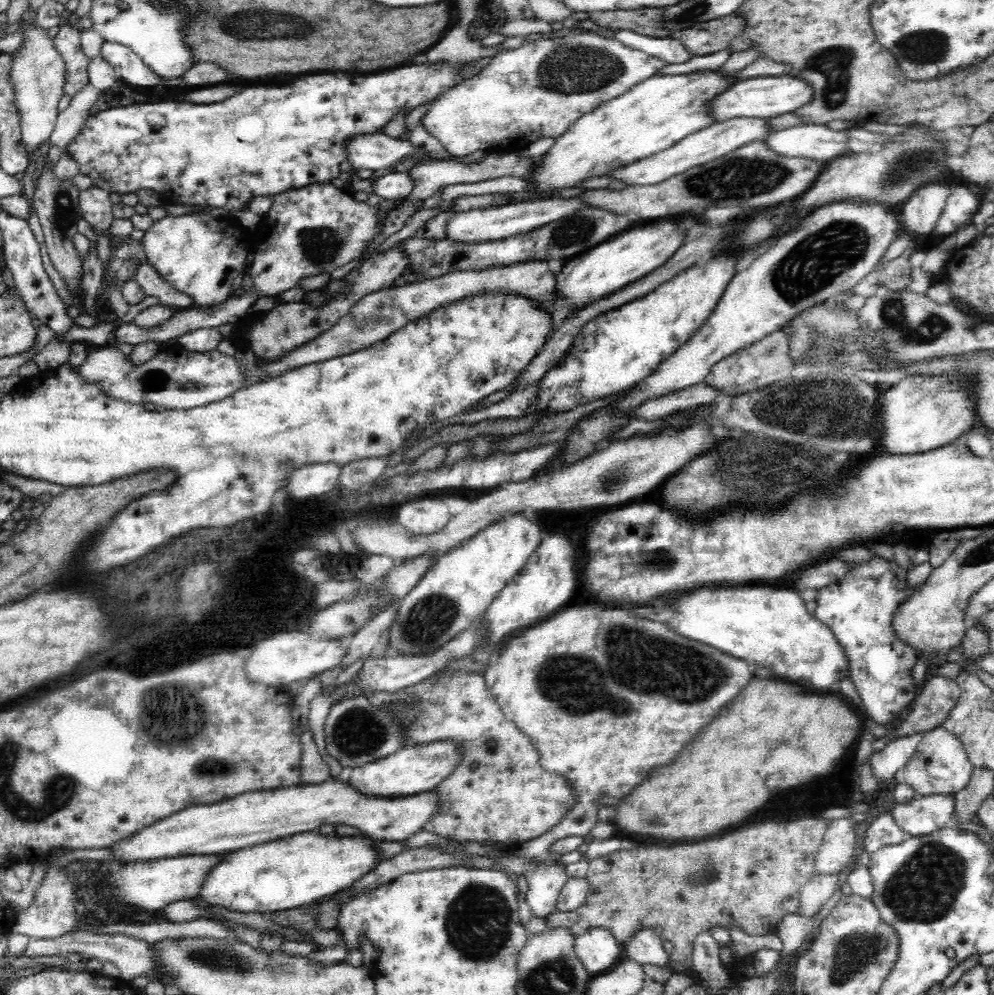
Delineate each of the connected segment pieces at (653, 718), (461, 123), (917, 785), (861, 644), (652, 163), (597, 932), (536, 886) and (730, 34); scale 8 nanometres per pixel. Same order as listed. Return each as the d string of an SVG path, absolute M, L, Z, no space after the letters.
M578 606L578 608L568 608L564 612L558 612L556 616L552 616L546 622L526 630L526 634L522 632L522 636L514 638L510 642L510 646L506 646L498 658L496 666L490 666L483 670L483 677L488 685L488 689L496 702L500 705L501 711L506 715L508 720L520 729L527 737L530 737L531 744L538 749L539 764L546 772L558 773L559 776L566 777L567 784L570 784L572 793L575 794L576 804L572 805L570 811L563 816L558 822L558 826L554 826L552 830L548 830L541 837L532 841L520 844L516 849L510 851L517 857L540 859L546 857L547 848L557 840L571 836L586 836L592 832L592 828L596 826L598 819L598 805L602 797L614 797L618 800L632 793L634 788L640 785L644 778L648 778L654 769L661 766L669 765L673 758L680 753L680 750L700 732L703 726L706 726L714 717L728 705L734 696L740 693L740 688L744 688L746 683L754 676L752 664L742 661L732 656L722 654L720 650L710 646L702 646L701 642L682 638L680 634L674 634L672 630L666 630L667 626L662 626L660 622L648 622L648 620L640 620L636 622L632 616L628 616L626 610L606 610L602 606Z
M568 32L562 38L554 36L554 40L548 40L547 35L542 42L538 40L534 44L510 52L503 51L492 57L490 64L484 66L481 73L453 86L442 94L433 106L428 107L428 112L422 116L420 124L444 146L450 156L466 156L482 148L487 151L498 148L498 153L520 152L528 147L528 142L536 142L544 137L555 139L582 115L618 98L666 65L665 60L648 56L638 50L630 50L618 40L604 40L596 34L574 36Z
M941 725L925 733L920 739L916 750L903 766L900 779L911 786L919 797L923 795L954 796L966 788L972 772L973 764L968 758L964 743Z
M880 557L862 558L862 562L856 562L856 564L858 564L856 570L852 570L848 577L820 589L819 596L815 598L817 600L815 617L830 628L841 649L846 653L847 672L850 672L850 680L855 684L863 699L864 710L869 718L876 724L882 724L884 728L894 729L910 712L921 686L915 683L912 677L912 672L918 662L916 651L912 649L912 646L898 640L891 626L894 612L910 597L913 588L909 586L909 574L898 566L898 562L891 564Z
M732 118L726 119L726 122L712 122L710 126L698 130L694 134L689 134L686 138L682 138L680 142L671 146L668 150L662 150L658 154L653 154L648 158L642 158L642 160L628 163L627 166L608 172L608 177L626 181L630 185L652 186L669 180L678 174L683 174L695 168L695 166L702 166L702 164L708 164L712 160L722 158L722 156L726 156L732 150L740 148L747 142L753 140L763 142L763 138L770 131L772 129L768 125L768 119L764 118Z
M590 927L575 937L575 953L591 976L601 975L617 965L621 943L606 927Z
M538 866L526 877L529 882L527 905L533 916L545 920L557 911L558 895L569 878L559 866Z
M730 16L708 22L696 23L677 35L680 44L694 57L706 56L725 50L732 39L744 30L741 18Z

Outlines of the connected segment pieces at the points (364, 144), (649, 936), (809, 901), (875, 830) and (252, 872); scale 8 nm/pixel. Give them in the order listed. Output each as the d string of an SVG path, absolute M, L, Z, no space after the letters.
M359 134L346 140L346 153L352 168L380 170L394 164L408 153L421 153L411 142L385 134Z
M640 928L636 933L633 934L629 940L623 942L624 950L628 954L628 960L637 964L658 964L660 966L666 966L669 970L669 957L668 954L664 953L662 949L663 940L654 932L654 929Z
M838 873L814 874L800 892L800 910L802 916L812 916L822 911L822 907L834 896L838 886Z
M885 812L878 815L866 830L864 851L868 856L872 856L874 852L878 852L884 846L900 844L906 837L906 834L896 826L891 813Z
M310 831L276 839L274 842L246 847L224 855L211 868L196 897L204 898L211 904L225 906L228 910L263 914L270 914L277 910L295 909L314 901L320 902L323 897L330 897L348 890L352 884L364 878L368 872L372 872L380 862L384 861L384 857L380 855L380 849L374 845L377 841L368 835L339 836L335 834L330 836Z

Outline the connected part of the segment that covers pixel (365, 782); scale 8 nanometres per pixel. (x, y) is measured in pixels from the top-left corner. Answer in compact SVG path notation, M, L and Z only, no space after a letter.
M452 740L434 741L429 743L410 744L397 750L386 758L375 759L364 766L355 767L346 774L350 785L362 797L406 798L416 793L432 791L444 778L451 774L451 770L459 761L461 750Z

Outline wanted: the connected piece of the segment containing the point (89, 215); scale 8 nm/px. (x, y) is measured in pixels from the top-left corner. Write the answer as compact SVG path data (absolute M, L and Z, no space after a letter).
M92 186L82 190L79 194L79 205L82 218L97 230L106 230L115 219L113 217L113 204L109 199L109 192Z

